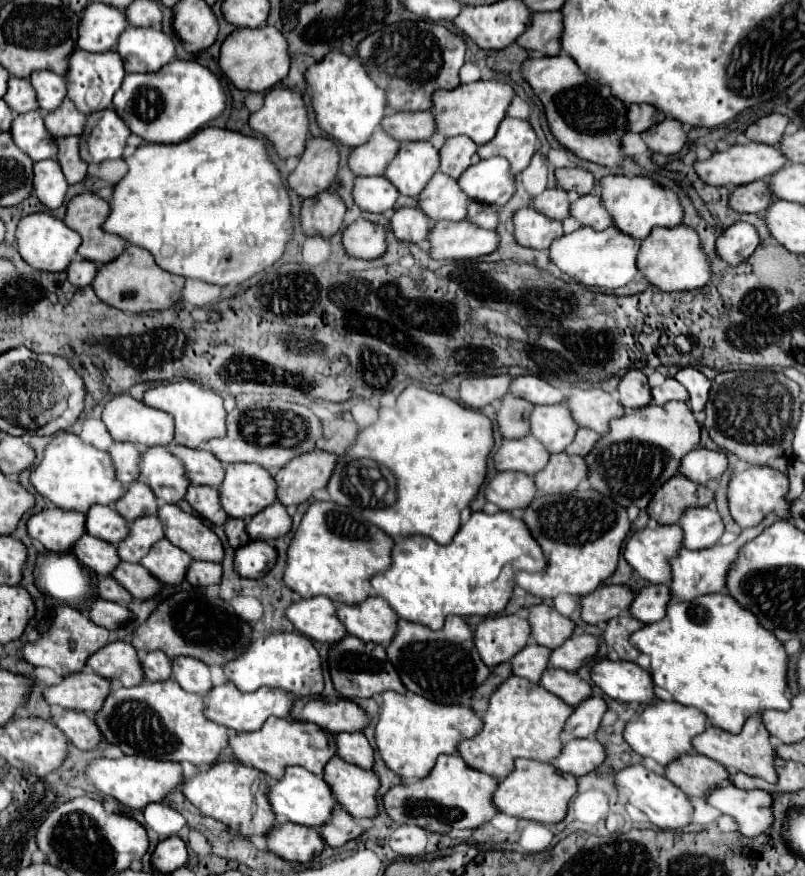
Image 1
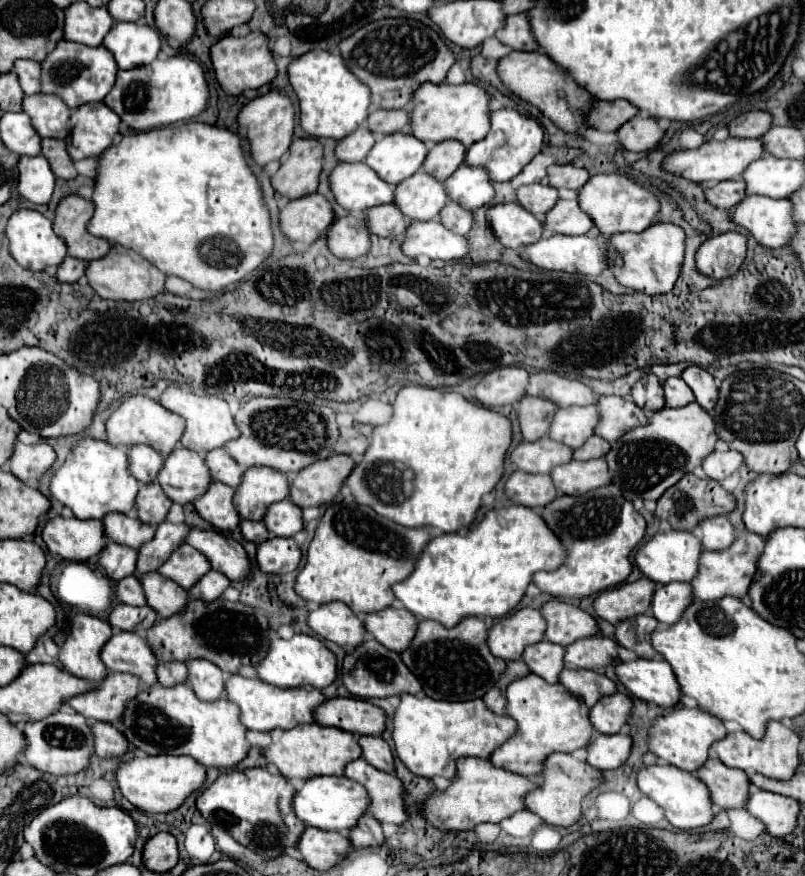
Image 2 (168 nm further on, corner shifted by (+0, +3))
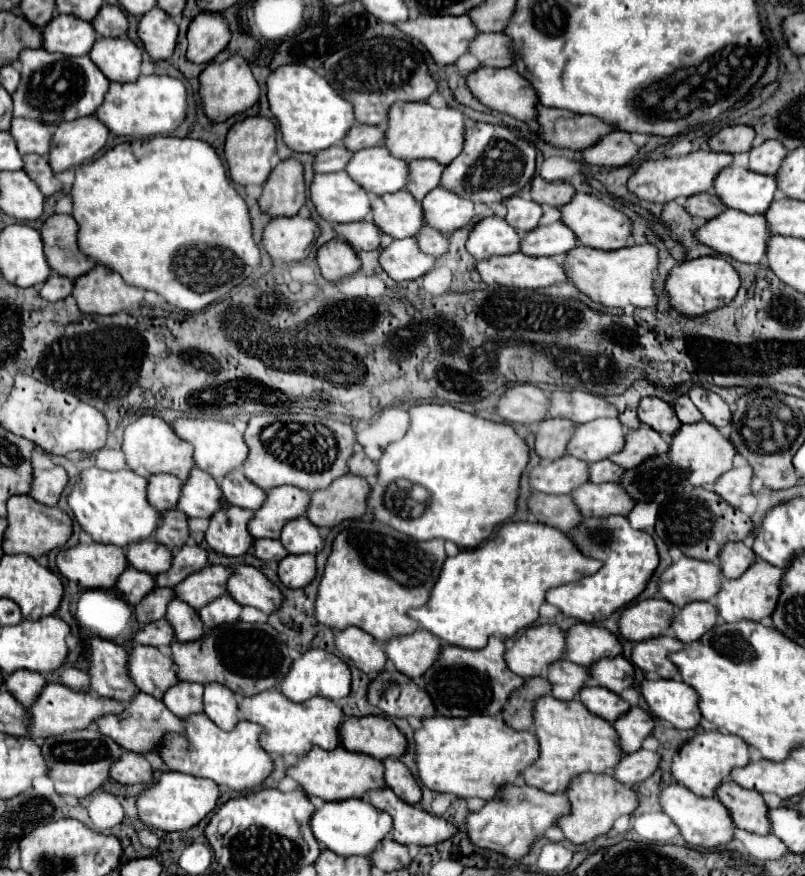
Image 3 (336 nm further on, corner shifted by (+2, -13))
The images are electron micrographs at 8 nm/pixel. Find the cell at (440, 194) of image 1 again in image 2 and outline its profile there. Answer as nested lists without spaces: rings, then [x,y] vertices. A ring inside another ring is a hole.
[[[416,172],[408,180],[402,180],[394,190],[392,204],[410,220],[434,220],[450,198],[442,188],[442,182],[426,172]]]

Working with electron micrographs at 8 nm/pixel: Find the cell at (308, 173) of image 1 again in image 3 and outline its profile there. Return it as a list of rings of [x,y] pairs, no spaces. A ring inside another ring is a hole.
[[[296,158],[282,160],[270,174],[260,196],[260,208],[276,216],[296,216],[306,204],[304,166]]]

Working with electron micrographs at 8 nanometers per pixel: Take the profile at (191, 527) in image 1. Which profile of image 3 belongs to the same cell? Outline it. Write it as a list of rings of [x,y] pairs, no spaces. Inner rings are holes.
[[[240,564],[240,568],[232,568],[232,574],[226,582],[228,594],[238,604],[248,604],[262,610],[266,616],[272,614],[282,600],[280,590],[254,566]]]

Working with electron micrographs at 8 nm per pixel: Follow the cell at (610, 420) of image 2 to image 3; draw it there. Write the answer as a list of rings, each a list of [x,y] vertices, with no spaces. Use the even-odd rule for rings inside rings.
[[[640,424],[638,430],[630,430],[626,434],[624,448],[612,454],[610,460],[622,468],[634,468],[644,460],[644,456],[652,456],[652,452],[660,454],[666,450],[668,450],[668,440],[662,438],[656,430]]]

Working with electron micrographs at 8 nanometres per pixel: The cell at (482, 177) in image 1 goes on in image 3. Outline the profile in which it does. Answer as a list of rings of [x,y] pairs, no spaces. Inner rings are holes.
[[[436,188],[436,192],[428,192],[422,200],[424,220],[440,232],[454,232],[470,224],[474,218],[474,202],[456,196],[454,192],[446,192],[444,188]]]

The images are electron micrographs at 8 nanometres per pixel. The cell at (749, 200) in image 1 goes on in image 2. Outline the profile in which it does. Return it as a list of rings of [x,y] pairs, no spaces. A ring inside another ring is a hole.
[[[742,180],[718,182],[712,188],[704,188],[704,196],[706,196],[706,202],[710,202],[712,206],[730,210],[730,208],[734,208],[746,196],[744,182]]]

